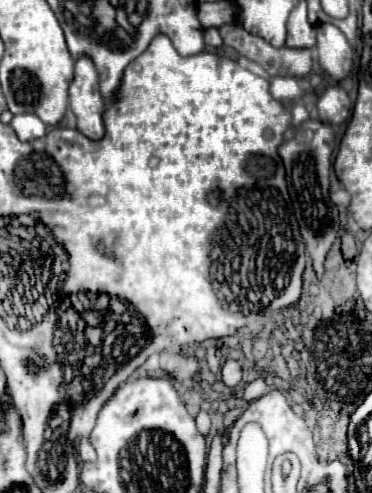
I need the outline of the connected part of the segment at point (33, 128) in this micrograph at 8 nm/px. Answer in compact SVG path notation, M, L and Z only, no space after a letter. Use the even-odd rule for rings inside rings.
M16 114L10 122L20 140L34 140L46 134L46 124L36 114Z

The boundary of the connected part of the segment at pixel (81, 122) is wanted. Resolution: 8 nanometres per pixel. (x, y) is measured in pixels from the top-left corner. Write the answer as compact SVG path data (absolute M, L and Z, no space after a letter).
M88 56L76 58L74 80L70 84L68 94L70 94L70 110L78 118L78 130L92 140L102 138L104 98L98 88L98 72Z

